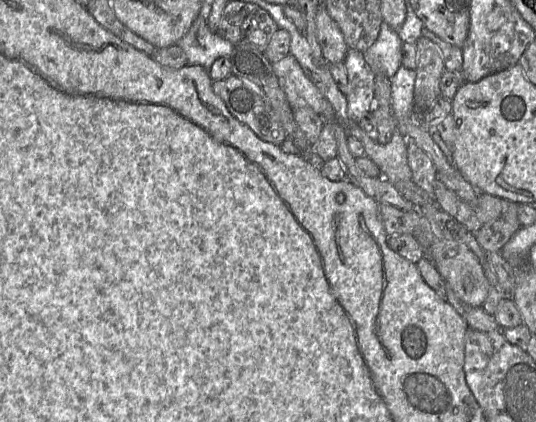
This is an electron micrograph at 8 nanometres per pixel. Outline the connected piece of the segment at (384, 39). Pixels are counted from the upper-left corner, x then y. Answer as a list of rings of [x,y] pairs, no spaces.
[[[385,22],[381,23],[379,35],[372,46],[362,52],[372,71],[391,79],[402,65],[403,42]]]

